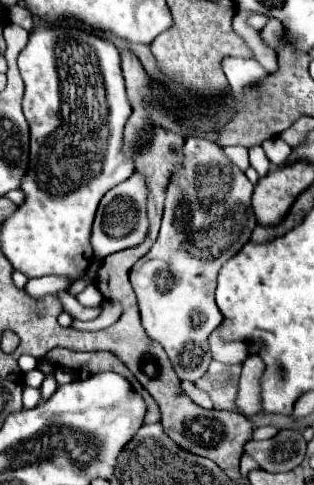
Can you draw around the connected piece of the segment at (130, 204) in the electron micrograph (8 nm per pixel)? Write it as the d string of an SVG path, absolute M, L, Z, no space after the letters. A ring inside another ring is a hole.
M134 174L128 180L124 180L122 184L114 186L110 192L104 194L104 198L100 200L94 224L92 224L92 236L90 236L90 244L92 244L92 252L94 258L102 260L108 254L126 250L130 246L136 246L144 240L146 232L148 232L148 218L146 218L146 182L144 176ZM138 200L140 200L140 220L138 220Z

